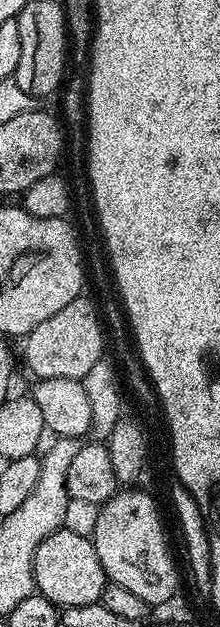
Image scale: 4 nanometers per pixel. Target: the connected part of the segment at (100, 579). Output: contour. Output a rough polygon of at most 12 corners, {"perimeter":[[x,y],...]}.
{"perimeter":[[55,530],[33,556],[38,593],[93,604],[107,573],[90,537]]}

